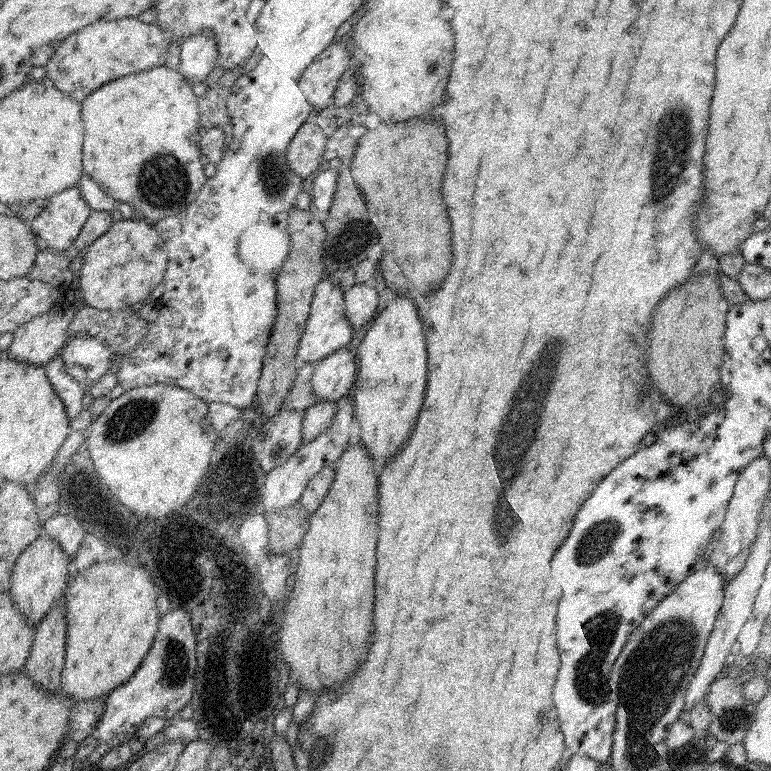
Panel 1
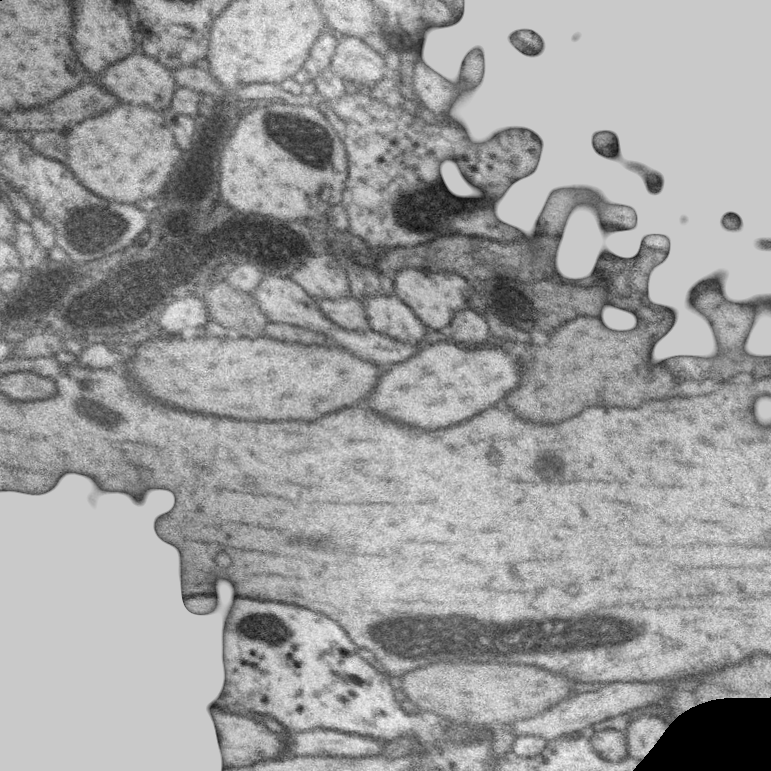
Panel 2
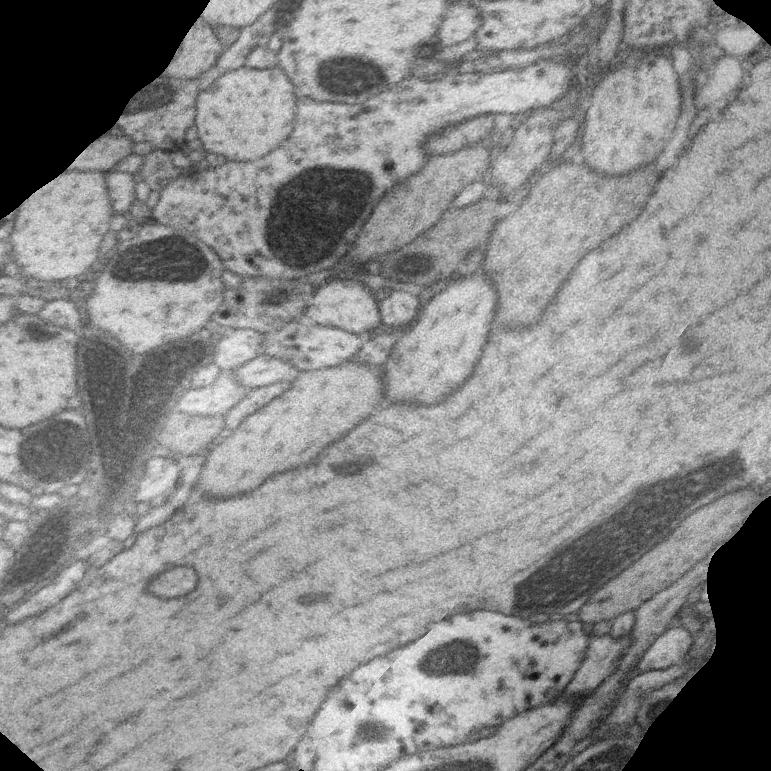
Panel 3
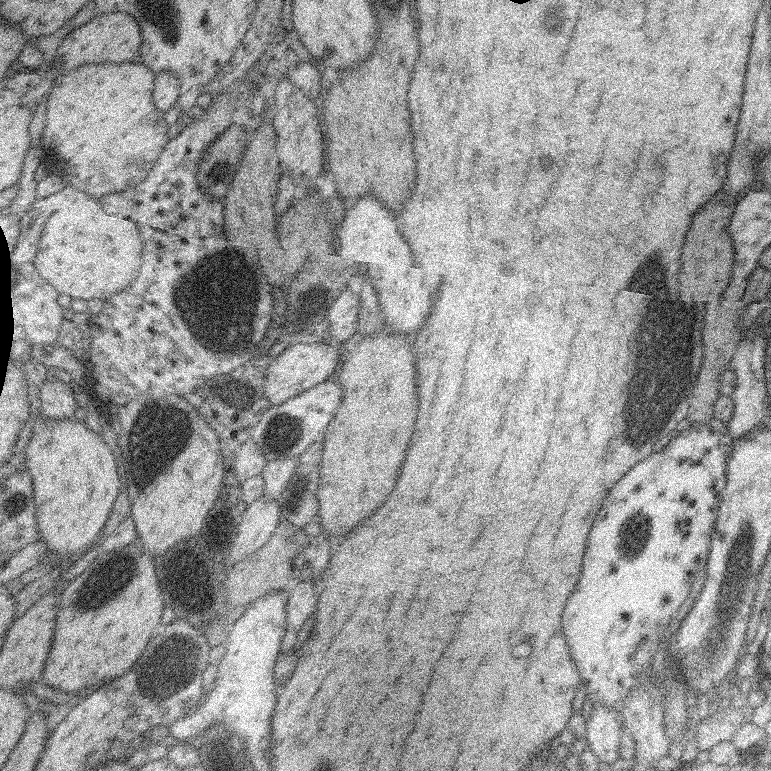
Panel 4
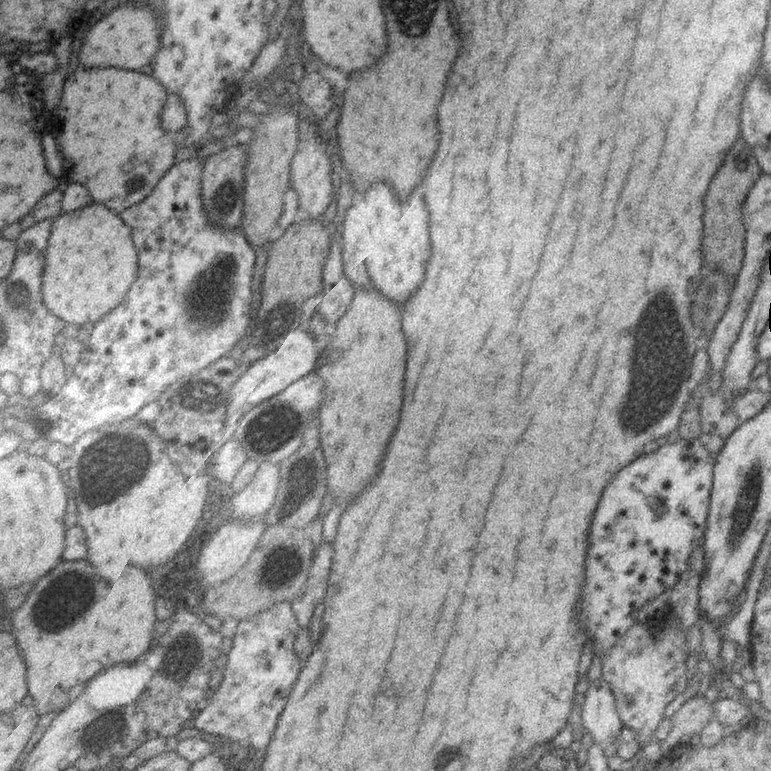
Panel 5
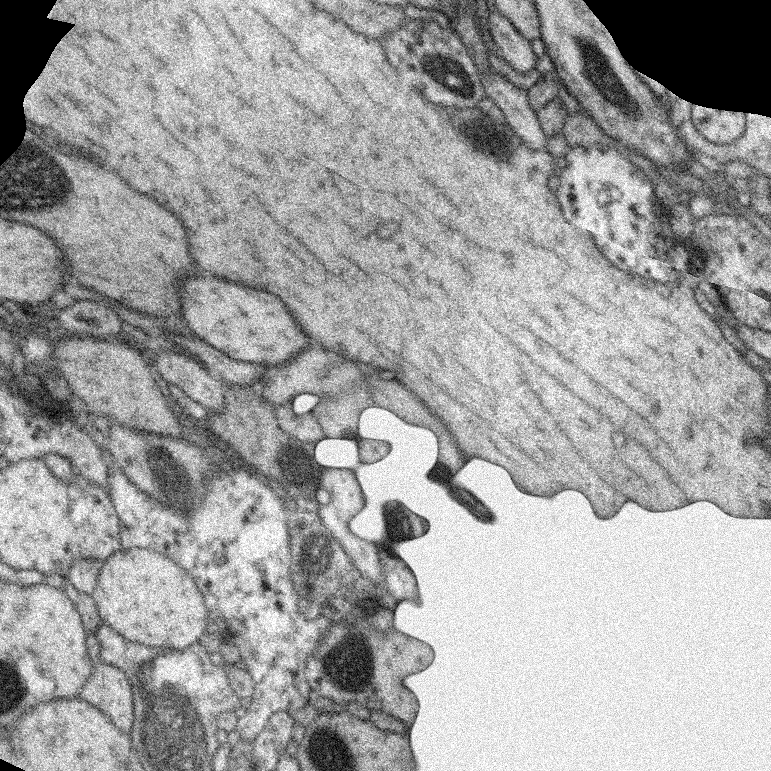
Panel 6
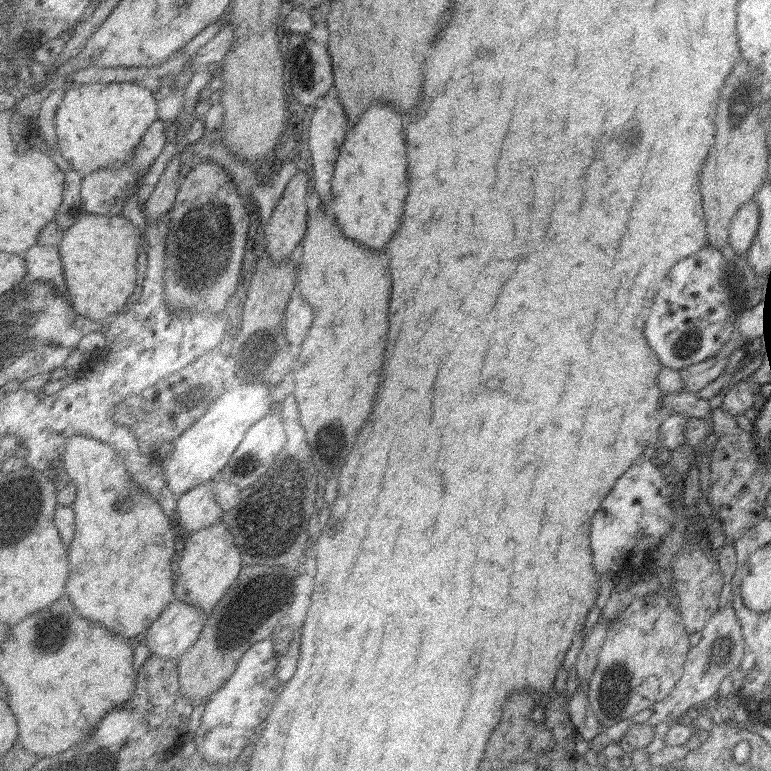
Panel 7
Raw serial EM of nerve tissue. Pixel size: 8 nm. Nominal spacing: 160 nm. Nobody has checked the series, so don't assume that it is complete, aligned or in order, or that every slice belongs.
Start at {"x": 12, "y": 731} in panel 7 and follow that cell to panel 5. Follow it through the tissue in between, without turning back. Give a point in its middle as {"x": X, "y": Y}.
{"x": 0, "y": 685}

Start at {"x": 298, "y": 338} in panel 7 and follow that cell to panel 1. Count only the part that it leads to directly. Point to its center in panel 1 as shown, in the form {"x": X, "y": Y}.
{"x": 362, "y": 300}

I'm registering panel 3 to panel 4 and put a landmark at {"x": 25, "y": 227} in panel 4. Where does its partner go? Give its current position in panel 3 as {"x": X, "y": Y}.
{"x": 210, "y": 64}

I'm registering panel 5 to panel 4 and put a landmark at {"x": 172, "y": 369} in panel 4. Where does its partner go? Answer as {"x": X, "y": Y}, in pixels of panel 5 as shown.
{"x": 151, "y": 378}

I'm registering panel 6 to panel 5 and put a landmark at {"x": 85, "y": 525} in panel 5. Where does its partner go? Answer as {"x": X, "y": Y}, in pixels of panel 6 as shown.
{"x": 387, "y": 708}

